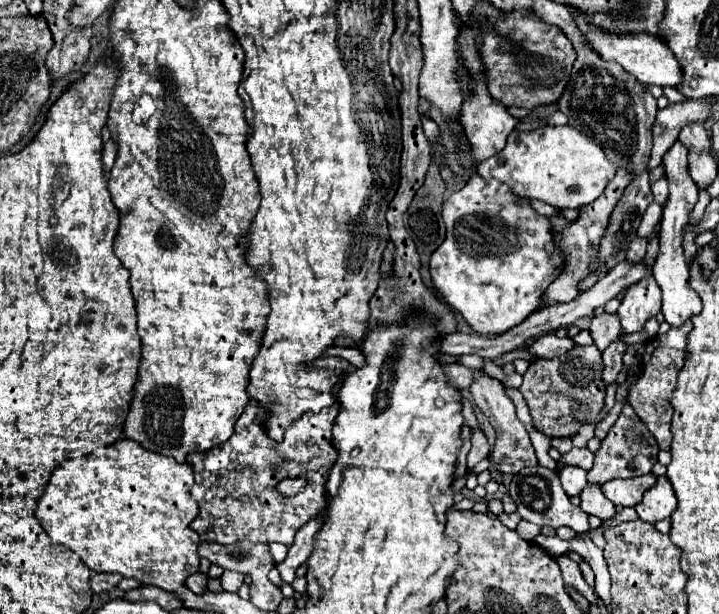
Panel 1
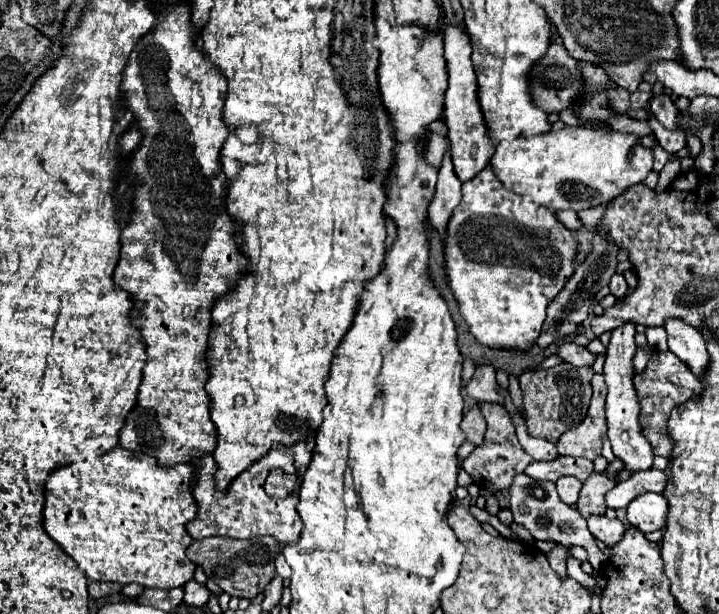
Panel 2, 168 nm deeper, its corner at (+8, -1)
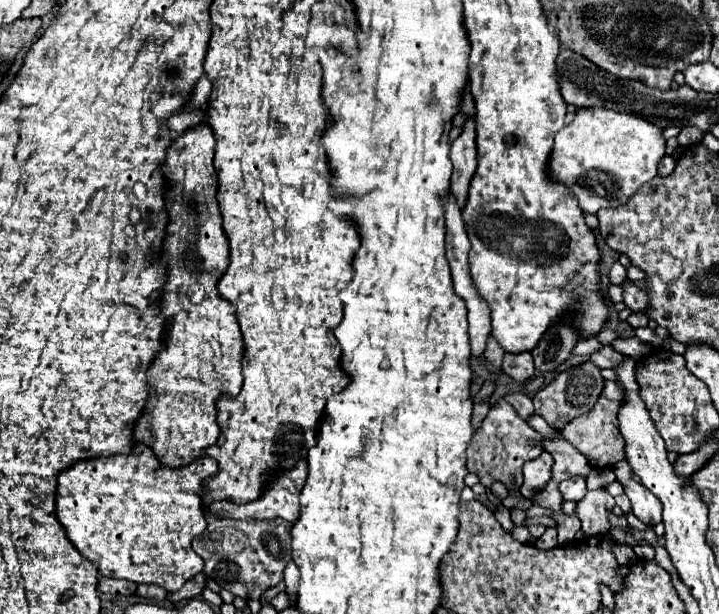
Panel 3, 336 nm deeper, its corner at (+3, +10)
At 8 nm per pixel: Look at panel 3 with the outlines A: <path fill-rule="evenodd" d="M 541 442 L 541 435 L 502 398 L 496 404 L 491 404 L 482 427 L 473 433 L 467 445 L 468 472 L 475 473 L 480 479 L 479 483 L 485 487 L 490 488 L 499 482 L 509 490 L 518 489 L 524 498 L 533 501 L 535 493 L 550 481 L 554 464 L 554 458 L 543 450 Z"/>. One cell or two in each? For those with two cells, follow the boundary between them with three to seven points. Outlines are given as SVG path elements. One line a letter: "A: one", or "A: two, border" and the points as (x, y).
A: two, border (543, 450), (522, 466), (522, 484), (519, 489)

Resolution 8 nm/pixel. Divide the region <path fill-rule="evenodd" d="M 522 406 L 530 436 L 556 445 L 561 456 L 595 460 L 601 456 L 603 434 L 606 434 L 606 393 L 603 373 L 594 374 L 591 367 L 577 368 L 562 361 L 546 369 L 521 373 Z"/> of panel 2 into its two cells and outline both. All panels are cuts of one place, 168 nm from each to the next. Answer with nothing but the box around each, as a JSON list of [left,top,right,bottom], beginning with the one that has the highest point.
[[518,361,592,445],[556,373,608,461]]

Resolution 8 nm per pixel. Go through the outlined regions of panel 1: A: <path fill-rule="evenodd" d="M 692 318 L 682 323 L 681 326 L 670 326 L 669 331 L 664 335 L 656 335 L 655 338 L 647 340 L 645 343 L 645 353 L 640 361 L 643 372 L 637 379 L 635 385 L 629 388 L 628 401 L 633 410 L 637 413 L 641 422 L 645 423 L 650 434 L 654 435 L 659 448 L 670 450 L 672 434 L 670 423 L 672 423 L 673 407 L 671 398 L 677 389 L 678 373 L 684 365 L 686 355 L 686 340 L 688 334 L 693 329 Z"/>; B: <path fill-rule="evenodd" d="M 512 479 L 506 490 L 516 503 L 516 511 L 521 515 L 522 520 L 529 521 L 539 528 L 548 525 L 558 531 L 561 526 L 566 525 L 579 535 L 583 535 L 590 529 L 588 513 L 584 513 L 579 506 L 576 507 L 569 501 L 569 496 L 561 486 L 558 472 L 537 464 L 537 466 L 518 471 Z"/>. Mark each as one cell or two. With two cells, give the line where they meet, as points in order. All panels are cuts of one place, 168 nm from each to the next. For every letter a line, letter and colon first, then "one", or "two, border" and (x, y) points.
A: one
B: one

